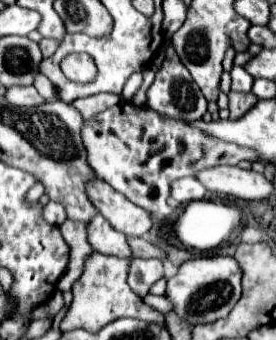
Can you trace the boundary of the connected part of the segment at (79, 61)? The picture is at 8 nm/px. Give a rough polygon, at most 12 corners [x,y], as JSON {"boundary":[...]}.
{"boundary":[[67,55],[61,69],[69,79],[91,81],[97,73],[89,55]]}

